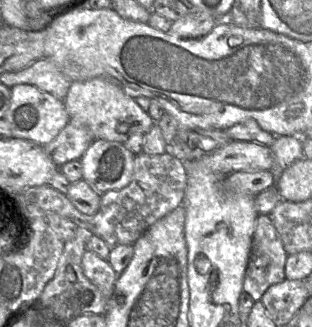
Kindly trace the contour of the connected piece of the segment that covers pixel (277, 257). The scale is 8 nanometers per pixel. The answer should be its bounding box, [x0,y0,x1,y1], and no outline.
[243,214,287,301]

